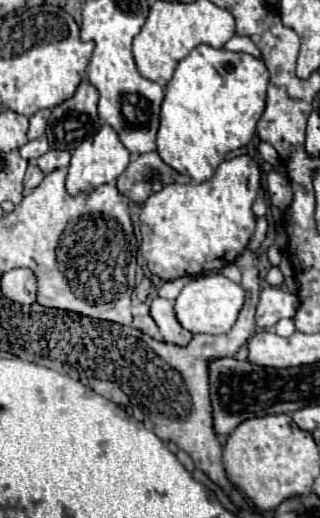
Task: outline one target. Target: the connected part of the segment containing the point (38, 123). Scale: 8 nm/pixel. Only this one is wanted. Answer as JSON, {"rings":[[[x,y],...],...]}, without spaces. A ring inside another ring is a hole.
{"rings":[[[41,109],[39,113],[35,113],[35,115],[29,119],[29,121],[31,121],[29,131],[27,131],[27,137],[29,137],[29,139],[37,139],[37,137],[41,137],[41,135],[45,133],[45,127],[47,127],[47,119],[49,119],[49,115],[51,115],[49,109]]]}

